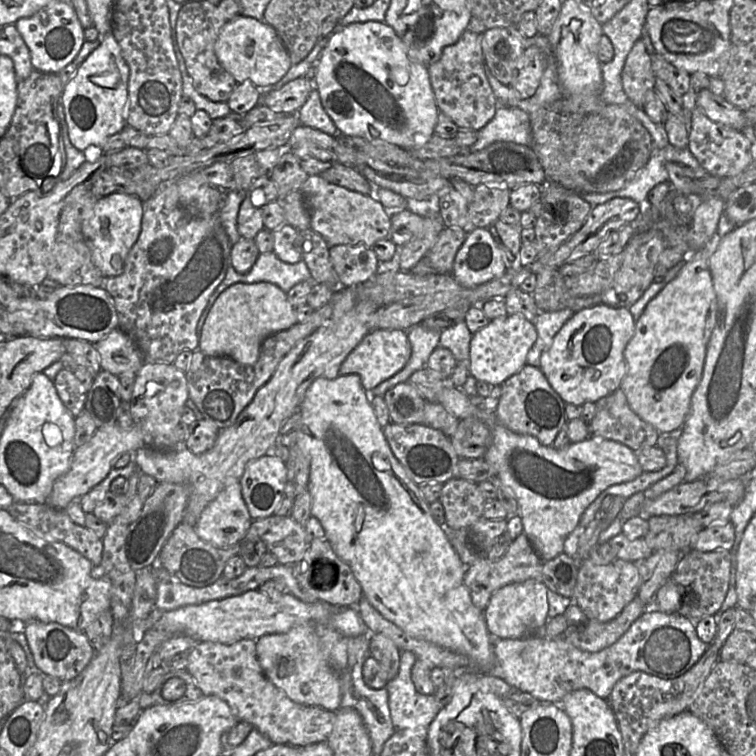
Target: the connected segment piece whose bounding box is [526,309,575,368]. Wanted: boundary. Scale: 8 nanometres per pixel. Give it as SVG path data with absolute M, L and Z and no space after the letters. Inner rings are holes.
M570 309L555 312L540 312L538 314L534 320L537 339L528 352L526 365L535 368L540 367L541 355L549 349L554 336L574 314Z

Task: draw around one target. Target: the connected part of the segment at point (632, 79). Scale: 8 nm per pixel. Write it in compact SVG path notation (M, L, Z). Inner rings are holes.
M642 37L637 40L628 53L622 69L622 86L627 97L642 108L646 95L654 90L655 75L652 71L650 55Z

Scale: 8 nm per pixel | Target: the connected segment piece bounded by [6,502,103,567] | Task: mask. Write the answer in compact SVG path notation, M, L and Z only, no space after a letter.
M13 502L6 511L15 521L25 526L34 535L48 541L64 543L87 558L93 564L93 567L100 566L103 555L102 540L85 526L83 527L73 523L65 511L52 508L47 504L28 504L21 502Z

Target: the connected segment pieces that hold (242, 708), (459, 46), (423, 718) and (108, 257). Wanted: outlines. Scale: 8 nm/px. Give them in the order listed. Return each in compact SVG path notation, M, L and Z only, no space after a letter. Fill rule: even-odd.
M242 639L233 644L218 642L197 642L189 651L187 671L193 677L195 684L204 696L215 695L227 702L238 721L253 725L261 734L270 739L273 744L289 744L306 746L327 741L335 721L336 711L329 711L317 706L298 704L292 701L283 690L277 688L264 674L256 655L256 640Z
M467 29L456 43L443 49L438 61L427 67L439 111L461 130L479 131L493 118L498 107L484 70L482 40L482 34Z
M402 651L399 672L387 683L386 689L395 729L410 729L427 741L430 724L441 710L441 704L435 695L416 691L411 679L411 669L416 660L412 652Z
M113 193L99 198L91 216L82 223L82 233L91 250L92 261L104 277L119 276L125 268L126 258L139 238L144 212L143 201L127 193Z

